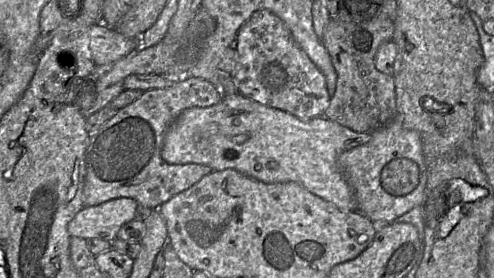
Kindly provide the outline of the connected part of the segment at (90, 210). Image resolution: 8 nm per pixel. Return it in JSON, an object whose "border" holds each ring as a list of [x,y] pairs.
{"border":[[[129,197],[108,200],[95,206],[84,205],[68,224],[71,236],[111,242],[120,228],[133,220],[138,203]]]}

